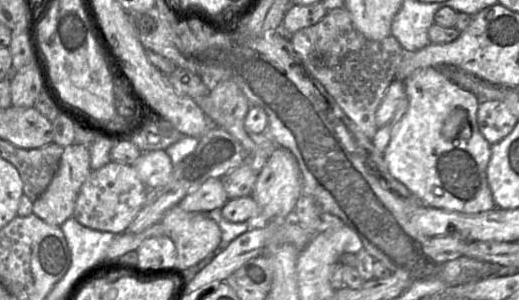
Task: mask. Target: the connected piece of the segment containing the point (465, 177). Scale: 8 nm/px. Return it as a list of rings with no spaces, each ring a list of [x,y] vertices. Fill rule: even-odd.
[[[427,67],[415,71],[410,77],[404,81],[406,89],[406,97],[408,100],[408,106],[405,114],[401,118],[400,122],[394,127],[392,137],[382,153],[385,164],[390,174],[400,183],[402,183],[423,206],[442,209],[446,211],[459,212],[464,214],[478,214],[486,212],[496,208],[491,190],[489,188],[486,176],[486,169],[491,158],[491,145],[484,139],[478,128],[477,112],[479,107],[479,99],[471,92],[465,90],[453,81],[449,80],[437,67]],[[456,108],[462,108],[467,111],[468,120],[471,129],[471,135],[467,139],[454,139],[453,141],[447,141],[442,135],[442,127],[448,115]]]

